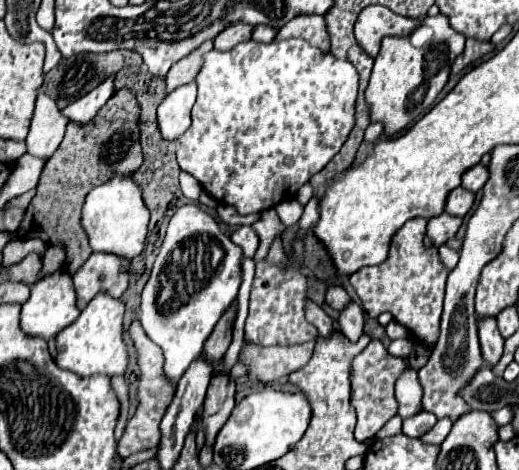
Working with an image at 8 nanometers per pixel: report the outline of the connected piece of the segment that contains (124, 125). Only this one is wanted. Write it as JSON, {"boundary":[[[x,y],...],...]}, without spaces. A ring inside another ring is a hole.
{"boundary":[[[121,88],[107,100],[107,104],[97,112],[97,116],[91,122],[69,122],[63,142],[43,168],[43,174],[37,184],[37,194],[25,212],[17,236],[37,236],[43,238],[47,244],[65,244],[65,268],[69,274],[75,274],[93,252],[87,244],[87,234],[83,234],[83,228],[79,226],[79,216],[87,192],[107,182],[115,172],[133,174],[141,166],[141,162],[143,152],[139,144],[139,104],[135,102],[135,92],[131,92],[129,88]],[[81,156],[87,156],[89,160],[81,164]]]}

